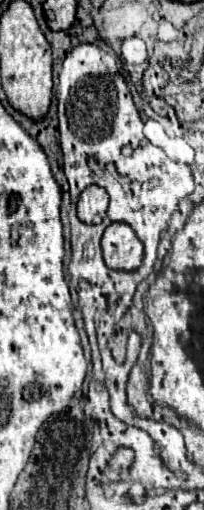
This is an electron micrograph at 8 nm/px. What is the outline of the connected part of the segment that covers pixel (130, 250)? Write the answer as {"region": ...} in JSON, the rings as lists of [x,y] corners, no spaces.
{"region":[[[114,222],[104,230],[102,252],[108,268],[130,272],[142,264],[144,244],[128,224]]]}

